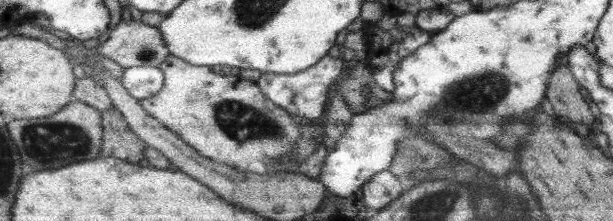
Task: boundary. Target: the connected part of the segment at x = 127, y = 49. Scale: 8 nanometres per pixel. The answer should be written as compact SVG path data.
M121 19L113 28L109 39L100 48L105 57L114 60L125 69L149 65L159 68L171 56L171 48L160 27L143 23L142 20L132 19L126 22Z

